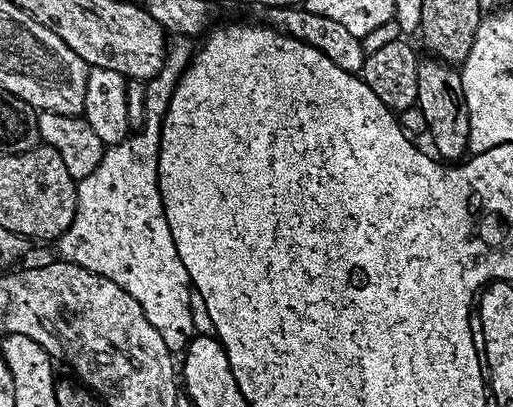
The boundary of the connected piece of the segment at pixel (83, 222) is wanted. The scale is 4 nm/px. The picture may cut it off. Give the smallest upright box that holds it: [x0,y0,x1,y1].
[56,56,196,355]

